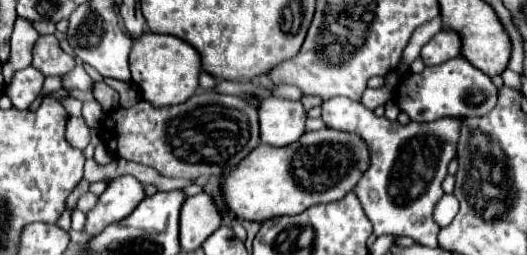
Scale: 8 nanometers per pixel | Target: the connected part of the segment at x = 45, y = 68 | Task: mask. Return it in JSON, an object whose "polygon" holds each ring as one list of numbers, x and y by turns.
{"polygon":[[41,35,33,49,33,67,45,77,65,75,75,67,75,61,61,51,55,35]]}

